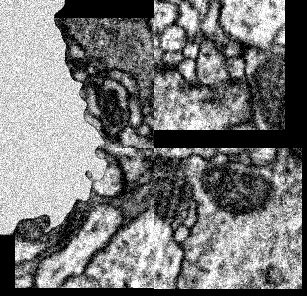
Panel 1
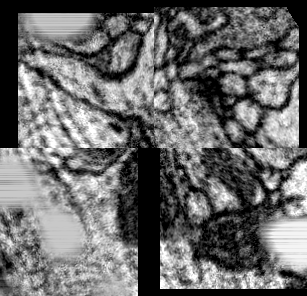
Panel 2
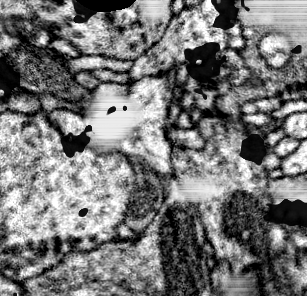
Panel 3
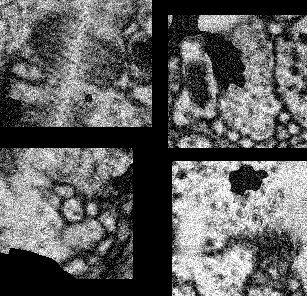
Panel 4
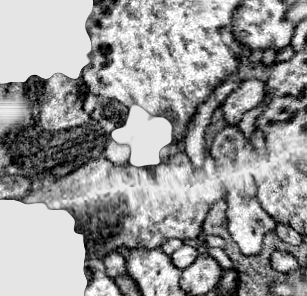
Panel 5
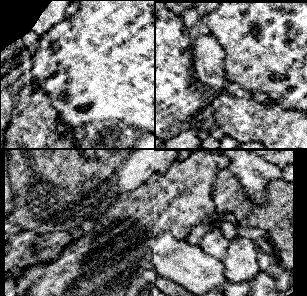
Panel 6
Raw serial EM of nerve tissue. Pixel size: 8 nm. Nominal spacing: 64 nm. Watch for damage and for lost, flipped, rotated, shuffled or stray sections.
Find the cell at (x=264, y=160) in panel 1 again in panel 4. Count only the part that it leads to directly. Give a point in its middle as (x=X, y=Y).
(x=25, y=70)

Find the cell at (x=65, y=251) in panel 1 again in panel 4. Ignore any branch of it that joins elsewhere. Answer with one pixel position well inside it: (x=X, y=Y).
(x=217, y=280)

